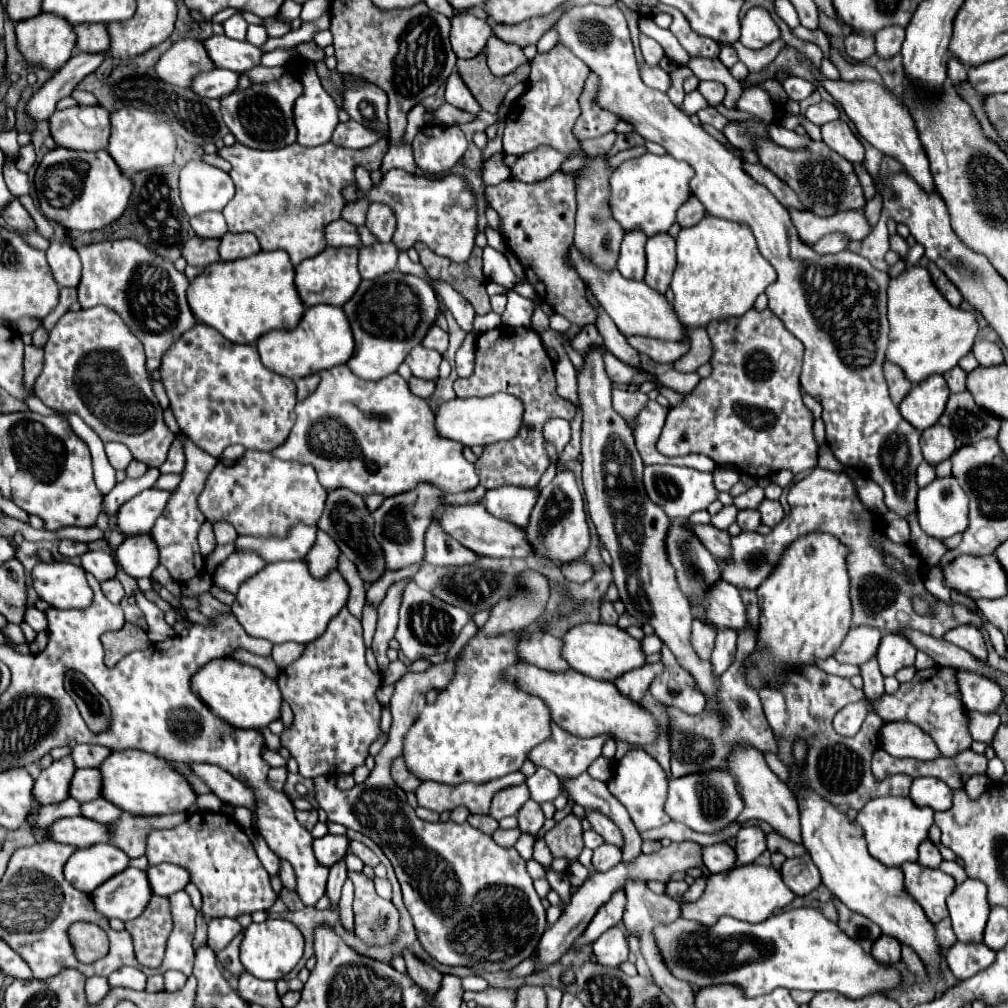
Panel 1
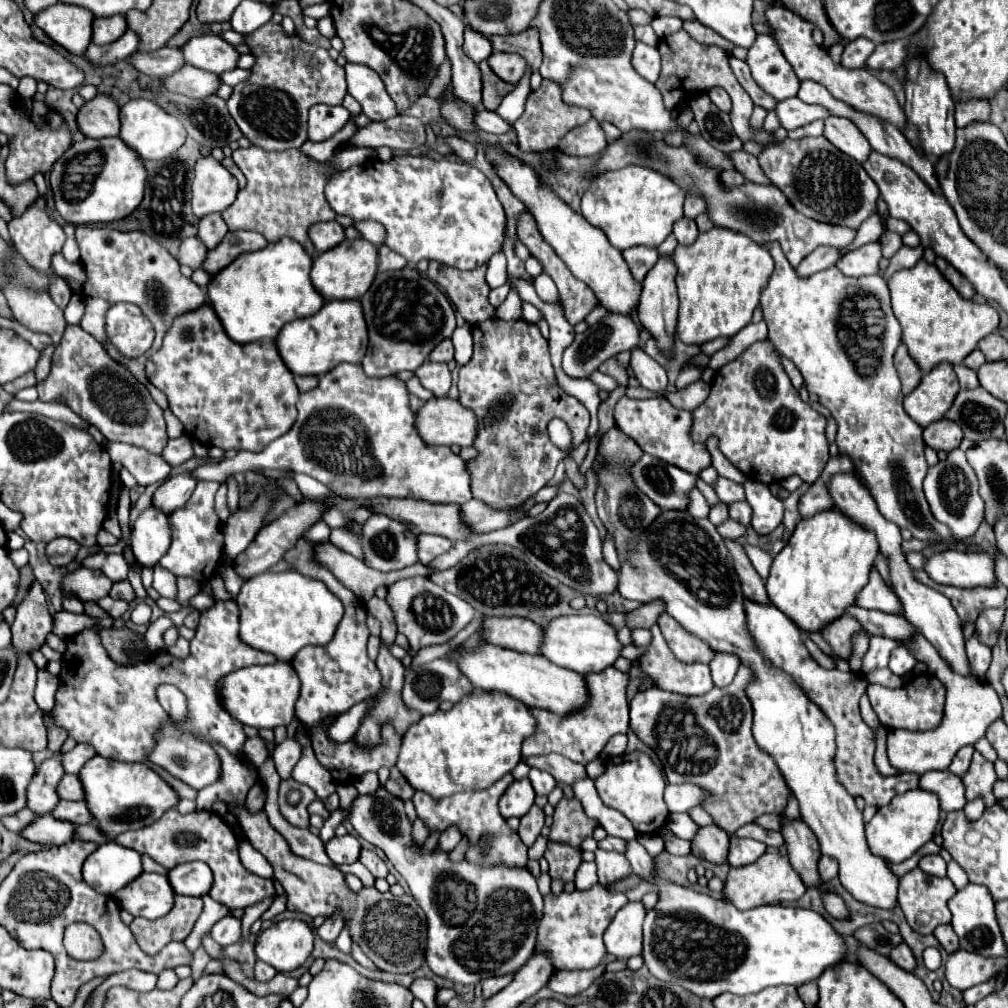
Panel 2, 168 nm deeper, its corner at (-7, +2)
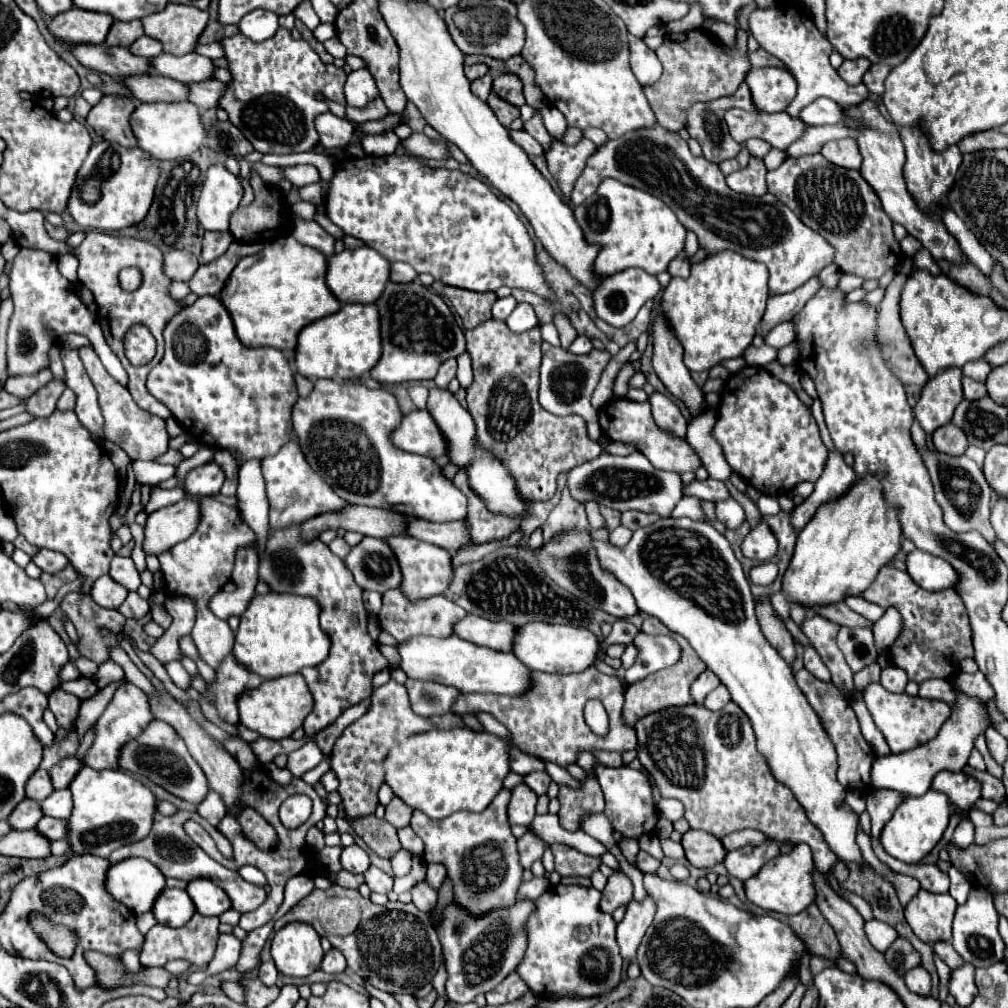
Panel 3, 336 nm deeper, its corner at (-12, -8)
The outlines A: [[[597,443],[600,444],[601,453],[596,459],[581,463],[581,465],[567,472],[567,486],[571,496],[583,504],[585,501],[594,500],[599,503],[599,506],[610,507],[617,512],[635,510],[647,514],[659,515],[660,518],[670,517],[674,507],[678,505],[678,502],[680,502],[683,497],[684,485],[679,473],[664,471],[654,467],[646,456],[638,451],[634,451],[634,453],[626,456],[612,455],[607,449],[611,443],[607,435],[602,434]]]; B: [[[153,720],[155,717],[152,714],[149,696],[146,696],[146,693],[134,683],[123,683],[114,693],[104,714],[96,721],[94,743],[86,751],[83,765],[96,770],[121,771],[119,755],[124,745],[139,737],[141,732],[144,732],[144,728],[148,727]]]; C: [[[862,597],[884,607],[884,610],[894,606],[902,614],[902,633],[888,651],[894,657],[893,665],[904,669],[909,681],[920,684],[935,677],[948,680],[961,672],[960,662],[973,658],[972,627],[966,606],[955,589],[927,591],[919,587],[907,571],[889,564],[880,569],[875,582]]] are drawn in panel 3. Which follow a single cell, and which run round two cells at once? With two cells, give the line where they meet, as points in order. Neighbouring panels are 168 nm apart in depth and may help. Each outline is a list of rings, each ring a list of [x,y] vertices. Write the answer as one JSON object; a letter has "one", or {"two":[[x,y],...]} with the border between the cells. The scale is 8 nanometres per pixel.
{"A":"one","B":"one","C":"one"}

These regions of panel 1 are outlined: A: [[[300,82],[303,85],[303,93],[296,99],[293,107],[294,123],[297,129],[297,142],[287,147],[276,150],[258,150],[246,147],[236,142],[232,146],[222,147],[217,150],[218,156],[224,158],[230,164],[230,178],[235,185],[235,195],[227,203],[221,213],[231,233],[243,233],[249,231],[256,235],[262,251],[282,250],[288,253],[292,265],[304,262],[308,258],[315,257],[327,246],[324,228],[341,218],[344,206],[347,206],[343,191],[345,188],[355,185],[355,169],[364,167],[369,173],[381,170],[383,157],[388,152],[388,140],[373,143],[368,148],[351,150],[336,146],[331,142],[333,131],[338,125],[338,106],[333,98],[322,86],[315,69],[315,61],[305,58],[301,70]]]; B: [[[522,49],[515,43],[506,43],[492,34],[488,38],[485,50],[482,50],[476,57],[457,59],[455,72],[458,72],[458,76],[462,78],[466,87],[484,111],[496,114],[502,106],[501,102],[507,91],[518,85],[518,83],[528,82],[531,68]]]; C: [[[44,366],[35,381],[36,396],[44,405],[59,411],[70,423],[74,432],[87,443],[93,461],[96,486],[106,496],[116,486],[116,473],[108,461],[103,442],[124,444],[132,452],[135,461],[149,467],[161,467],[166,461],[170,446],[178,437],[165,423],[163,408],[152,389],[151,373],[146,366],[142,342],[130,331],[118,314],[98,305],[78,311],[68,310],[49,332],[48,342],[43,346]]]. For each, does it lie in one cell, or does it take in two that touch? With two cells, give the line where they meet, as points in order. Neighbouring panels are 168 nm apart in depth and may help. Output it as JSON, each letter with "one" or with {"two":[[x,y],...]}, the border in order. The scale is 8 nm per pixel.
{"A":{"two":[[297,142],[308,147],[330,142]]},"B":{"two":[[485,50],[484,57],[488,69],[498,76],[513,70],[520,63],[527,62]]},"C":{"two":[[60,413],[63,411],[77,414],[103,441]]}}

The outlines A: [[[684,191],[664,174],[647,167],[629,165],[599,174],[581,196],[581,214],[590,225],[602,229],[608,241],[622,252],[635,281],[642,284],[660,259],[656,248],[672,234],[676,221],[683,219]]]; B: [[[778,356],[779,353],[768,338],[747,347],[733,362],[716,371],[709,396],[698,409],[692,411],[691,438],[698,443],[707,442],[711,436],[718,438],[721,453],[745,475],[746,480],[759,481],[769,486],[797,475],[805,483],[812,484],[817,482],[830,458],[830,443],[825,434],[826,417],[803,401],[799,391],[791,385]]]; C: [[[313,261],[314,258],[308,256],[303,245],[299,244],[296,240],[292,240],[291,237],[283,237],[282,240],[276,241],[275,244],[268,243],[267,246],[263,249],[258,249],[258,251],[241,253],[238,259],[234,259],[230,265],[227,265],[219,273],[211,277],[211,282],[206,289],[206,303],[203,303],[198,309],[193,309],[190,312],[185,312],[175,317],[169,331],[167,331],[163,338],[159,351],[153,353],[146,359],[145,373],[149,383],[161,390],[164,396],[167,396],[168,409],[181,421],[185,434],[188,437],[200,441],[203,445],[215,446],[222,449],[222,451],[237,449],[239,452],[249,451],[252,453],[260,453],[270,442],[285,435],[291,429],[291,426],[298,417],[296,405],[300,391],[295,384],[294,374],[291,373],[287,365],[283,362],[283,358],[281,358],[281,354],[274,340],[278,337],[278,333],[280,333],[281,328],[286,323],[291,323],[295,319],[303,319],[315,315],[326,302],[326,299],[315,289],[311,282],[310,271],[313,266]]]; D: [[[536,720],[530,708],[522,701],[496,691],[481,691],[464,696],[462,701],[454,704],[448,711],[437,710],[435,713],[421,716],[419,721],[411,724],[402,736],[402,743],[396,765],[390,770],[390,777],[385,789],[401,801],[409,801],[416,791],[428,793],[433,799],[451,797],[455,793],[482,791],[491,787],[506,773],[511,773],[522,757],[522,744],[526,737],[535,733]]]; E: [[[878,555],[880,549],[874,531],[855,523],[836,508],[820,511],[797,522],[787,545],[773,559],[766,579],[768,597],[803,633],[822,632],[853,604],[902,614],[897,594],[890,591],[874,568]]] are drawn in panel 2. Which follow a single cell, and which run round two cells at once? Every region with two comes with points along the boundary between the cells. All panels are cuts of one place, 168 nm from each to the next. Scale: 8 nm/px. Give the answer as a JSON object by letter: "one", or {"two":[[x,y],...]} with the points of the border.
{"A":{"two":[[655,248],[641,245],[630,246],[622,252]]},"B":"one","C":{"two":[[207,300],[224,330],[235,341],[244,343],[262,339],[273,340]]},"D":{"two":[[394,766],[404,779],[415,791]]},"E":{"two":[[873,567],[868,581],[855,596],[855,603]]}}

